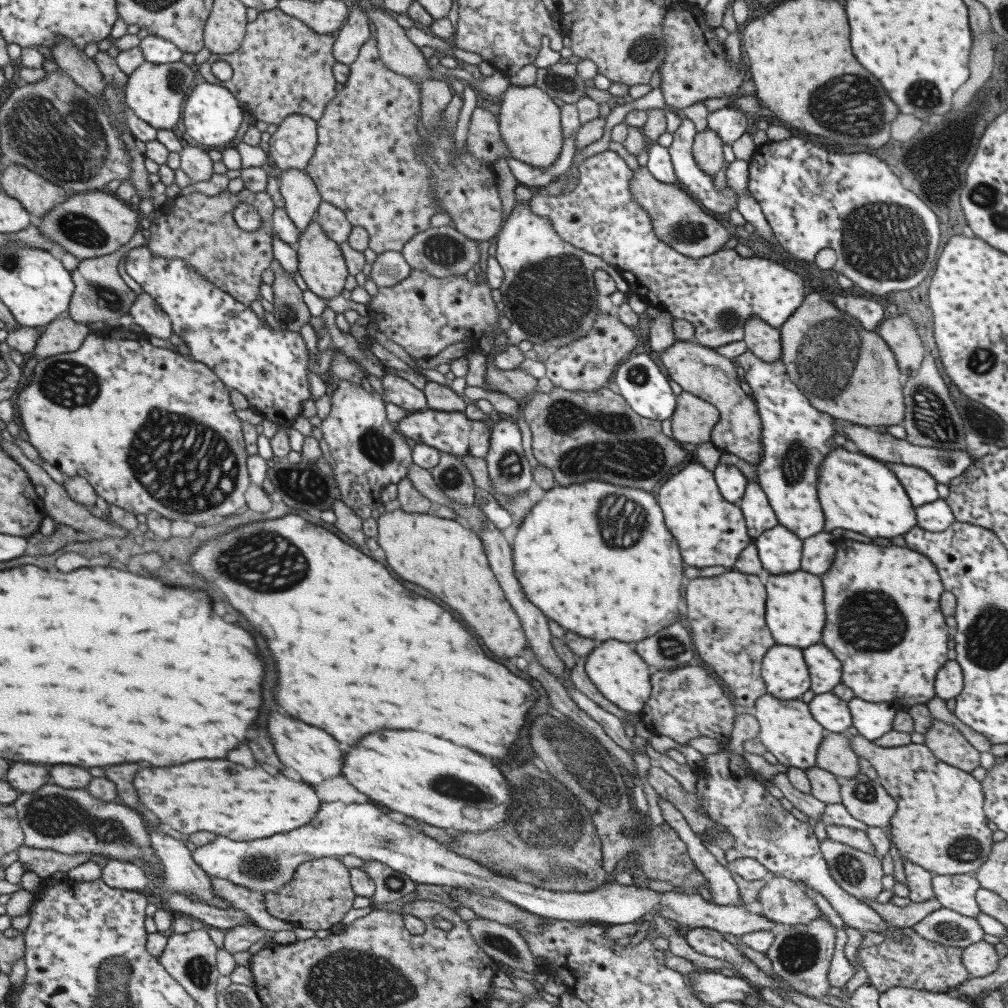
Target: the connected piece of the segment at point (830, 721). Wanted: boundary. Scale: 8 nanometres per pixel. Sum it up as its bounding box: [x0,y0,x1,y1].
[808,691,852,733]

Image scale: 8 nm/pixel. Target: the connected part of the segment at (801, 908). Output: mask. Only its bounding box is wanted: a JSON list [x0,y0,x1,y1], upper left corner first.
[758,877,820,926]

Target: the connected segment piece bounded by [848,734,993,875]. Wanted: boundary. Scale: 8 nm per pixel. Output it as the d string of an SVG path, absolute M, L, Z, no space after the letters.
M849 735L850 745L855 751L858 758L865 759L871 763L871 766L876 770L880 785L884 788L885 792L893 798L896 802L896 812L892 814L889 819L888 828L889 834L891 834L891 842L895 844L899 854L903 857L903 862L909 861L910 863L916 864L929 871L932 874L937 875L960 875L960 874L973 874L975 870L985 862L985 859L989 856L990 848L992 845L991 841L991 830L987 827L987 819L984 813L983 806L983 792L981 792L981 783L969 773L963 772L961 769L949 766L944 762L941 762L924 744L909 743L905 746L881 748L875 746L872 741L863 738L861 735Z

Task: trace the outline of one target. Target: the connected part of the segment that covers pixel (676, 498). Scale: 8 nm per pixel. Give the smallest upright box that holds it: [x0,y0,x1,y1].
[657,463,751,568]

